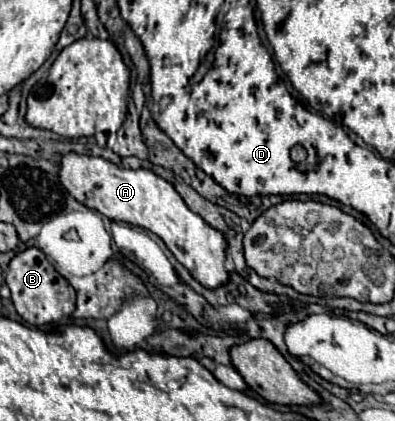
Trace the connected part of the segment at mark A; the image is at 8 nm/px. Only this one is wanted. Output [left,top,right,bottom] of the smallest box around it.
[59,153,229,289]

